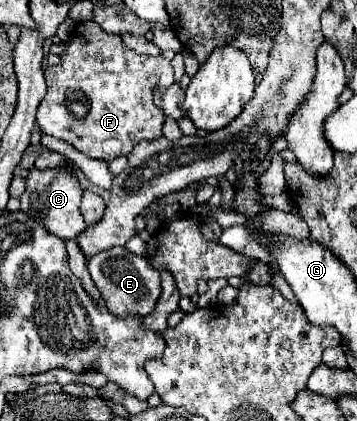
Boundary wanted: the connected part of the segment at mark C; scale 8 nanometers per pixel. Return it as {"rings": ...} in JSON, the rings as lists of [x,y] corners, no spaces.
{"rings":[[[45,169],[45,171],[29,171],[25,193],[21,195],[21,211],[41,223],[49,233],[61,237],[61,239],[75,239],[81,231],[85,231],[85,221],[79,211],[83,189],[79,187],[77,177],[73,171],[57,171],[57,169]]]}

